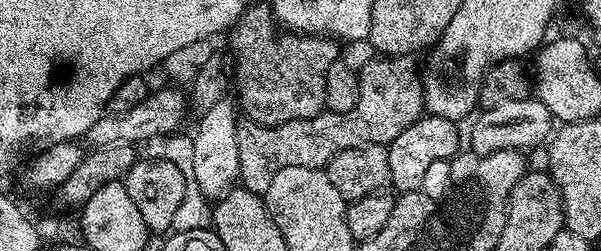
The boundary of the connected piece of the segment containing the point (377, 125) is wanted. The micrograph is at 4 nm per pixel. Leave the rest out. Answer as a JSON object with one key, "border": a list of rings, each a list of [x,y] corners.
{"border":[[[389,56],[386,57],[382,61],[383,63],[383,84],[379,84],[379,64],[380,61],[378,59],[371,60],[368,62],[364,68],[360,67],[358,69],[359,73],[359,101],[357,102],[357,106],[353,110],[349,110],[348,112],[329,112],[329,111],[322,111],[318,112],[313,118],[305,118],[304,120],[294,120],[293,122],[285,122],[284,124],[252,124],[250,122],[244,123],[242,127],[239,129],[239,180],[241,181],[242,187],[247,188],[250,192],[257,192],[260,194],[265,194],[269,190],[269,182],[273,182],[273,174],[277,174],[277,170],[285,170],[289,166],[305,166],[306,168],[318,168],[320,170],[326,169],[328,162],[334,158],[337,154],[341,154],[341,150],[353,150],[353,146],[369,146],[370,144],[385,144],[389,145],[393,142],[393,138],[397,138],[397,134],[401,134],[401,130],[409,130],[409,126],[413,126],[413,122],[417,122],[419,117],[424,115],[425,109],[423,106],[423,77],[421,75],[421,68],[420,65],[415,65],[417,62],[415,56]]]}

